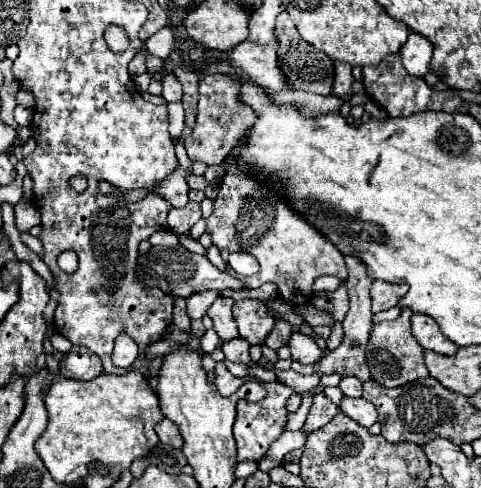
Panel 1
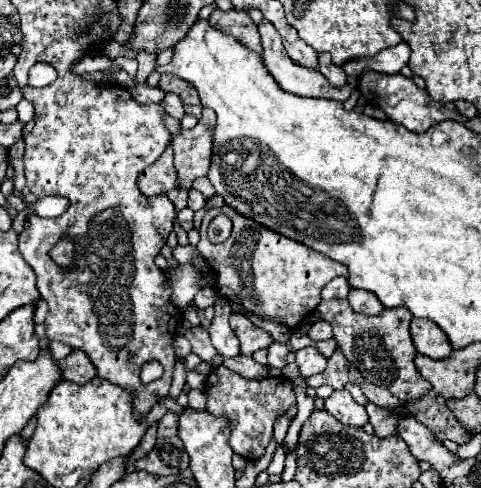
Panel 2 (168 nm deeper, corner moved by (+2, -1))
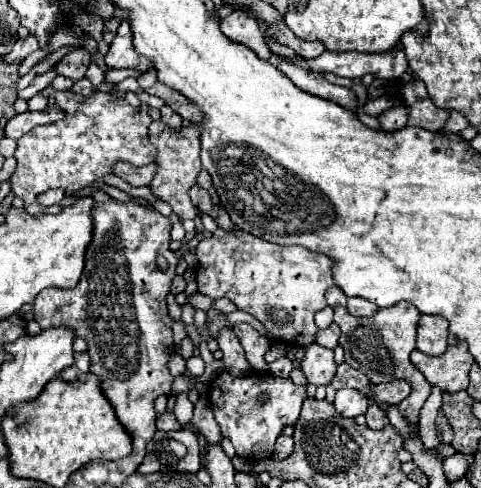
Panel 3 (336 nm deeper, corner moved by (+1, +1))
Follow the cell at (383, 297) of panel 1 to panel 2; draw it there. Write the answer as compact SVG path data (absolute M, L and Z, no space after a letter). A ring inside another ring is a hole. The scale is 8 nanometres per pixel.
M352 288L350 294L348 294L348 302L350 306L360 312L360 314L366 314L366 316L376 316L384 310L382 302L370 292L370 290L356 290Z

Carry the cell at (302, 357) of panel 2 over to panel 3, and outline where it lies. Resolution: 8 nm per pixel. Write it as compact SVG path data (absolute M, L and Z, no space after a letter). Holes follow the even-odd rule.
M319 344L305 346L305 358L301 360L301 370L307 376L309 384L327 386L331 384L337 364L333 360L333 350L321 348Z

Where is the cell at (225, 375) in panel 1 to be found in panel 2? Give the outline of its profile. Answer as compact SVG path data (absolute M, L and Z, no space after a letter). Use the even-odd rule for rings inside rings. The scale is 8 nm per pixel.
M218 366L208 374L206 394L208 394L206 408L212 414L224 414L230 418L232 428L230 446L236 454L244 456L246 460L258 460L256 456L264 454L268 442L272 440L274 420L296 402L290 379L280 376L250 380L238 372L228 370L226 366Z

